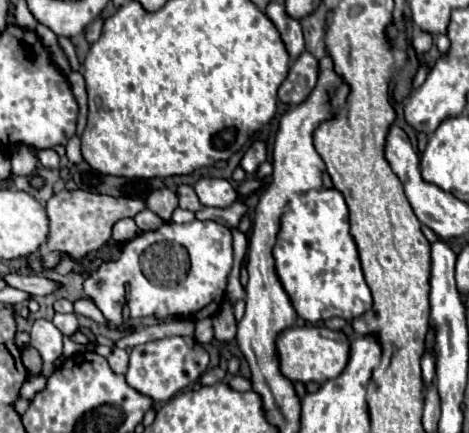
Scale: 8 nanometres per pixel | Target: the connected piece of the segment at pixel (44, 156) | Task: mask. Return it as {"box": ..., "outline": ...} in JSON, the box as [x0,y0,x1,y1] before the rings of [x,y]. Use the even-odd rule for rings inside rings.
{"box":[36,149,60,169],"outline":[[[36,149],[36,159],[38,163],[42,163],[46,169],[56,169],[60,159],[58,153],[54,149]]]}

